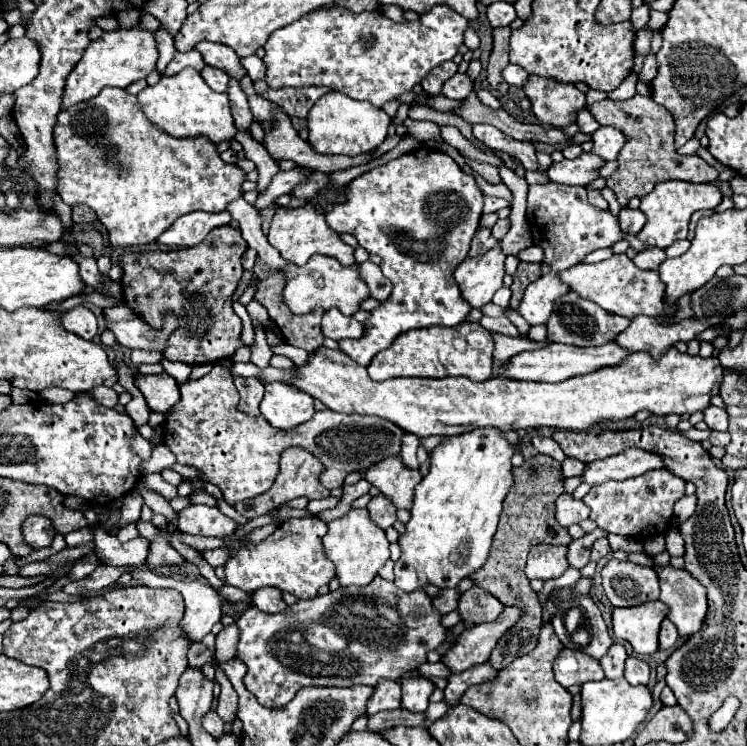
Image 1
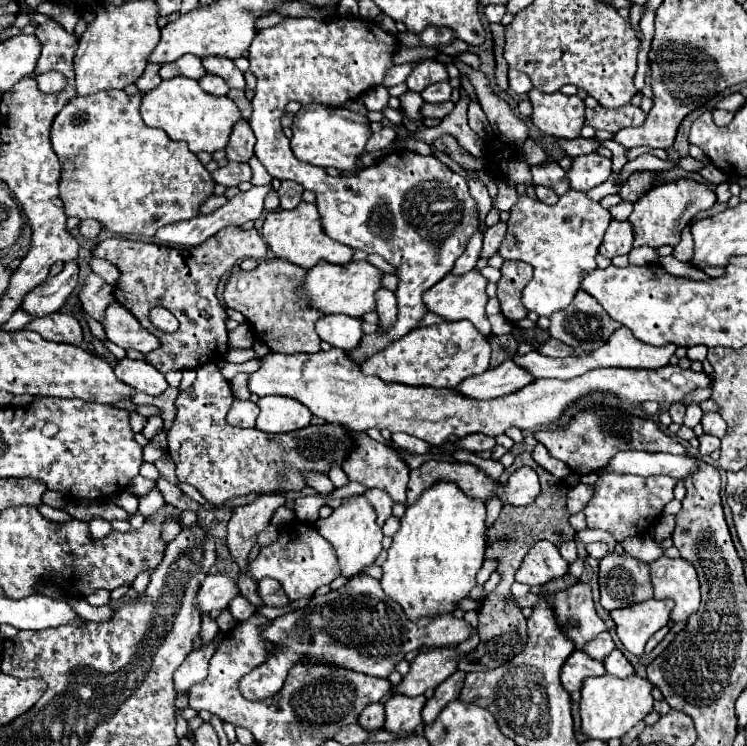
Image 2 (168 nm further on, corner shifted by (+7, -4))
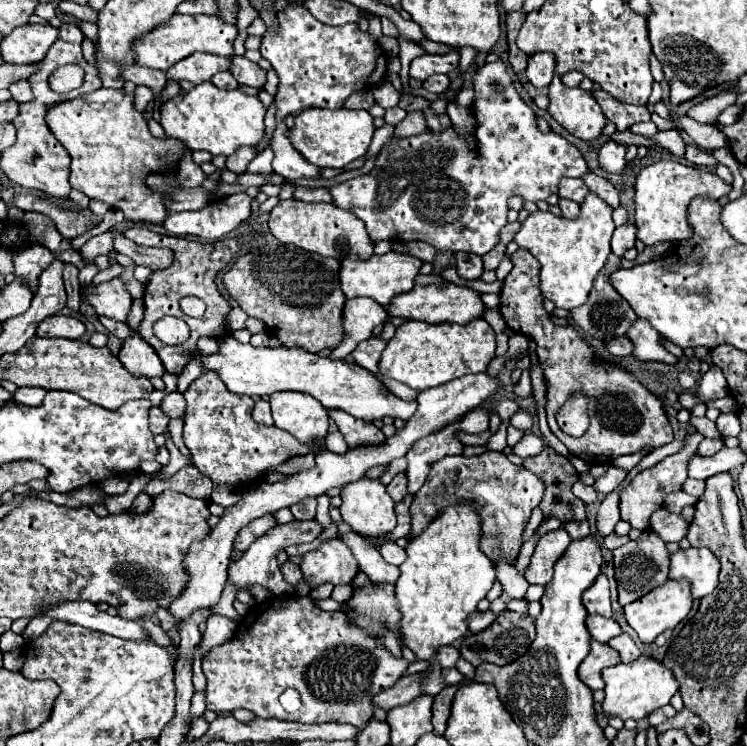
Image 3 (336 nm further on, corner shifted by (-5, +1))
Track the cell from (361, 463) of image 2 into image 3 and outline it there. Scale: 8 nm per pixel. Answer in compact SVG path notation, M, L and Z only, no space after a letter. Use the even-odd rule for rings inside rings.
M328 410L328 414L336 422L348 446L382 444L386 440L382 430L376 428L372 422L360 422L358 418L352 418L348 412L342 412L342 410Z

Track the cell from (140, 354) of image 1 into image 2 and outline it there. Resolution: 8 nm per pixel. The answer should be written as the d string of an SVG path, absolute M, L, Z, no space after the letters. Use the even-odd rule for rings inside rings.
M114 301L106 309L104 329L106 337L122 349L136 349L146 355L160 345L152 333L142 329L140 323L136 323L134 315L128 309L124 309L120 303Z

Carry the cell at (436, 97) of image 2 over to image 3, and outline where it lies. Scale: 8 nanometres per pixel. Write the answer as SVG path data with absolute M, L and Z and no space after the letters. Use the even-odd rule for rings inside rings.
M436 74L436 76L432 76L432 78L426 78L424 82L422 82L422 88L426 90L426 92L430 92L430 94L440 94L440 92L444 92L444 90L448 90L448 76L444 76L444 74Z

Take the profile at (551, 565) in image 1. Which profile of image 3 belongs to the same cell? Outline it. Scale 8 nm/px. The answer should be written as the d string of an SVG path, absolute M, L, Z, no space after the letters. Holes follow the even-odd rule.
M564 528L546 532L540 538L540 542L532 554L532 562L526 570L526 580L530 584L546 586L552 580L552 572L554 572L552 568L554 568L556 560L564 554L568 544L570 544L570 536Z

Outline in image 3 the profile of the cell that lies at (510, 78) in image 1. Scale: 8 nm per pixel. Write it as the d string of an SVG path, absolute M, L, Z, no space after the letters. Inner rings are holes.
M548 52L532 54L528 58L526 76L536 88L546 88L552 82L552 76L554 76L554 56L548 54Z

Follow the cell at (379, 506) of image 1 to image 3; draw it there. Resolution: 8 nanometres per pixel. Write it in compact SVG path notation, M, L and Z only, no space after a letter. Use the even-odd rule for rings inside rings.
M398 474L398 476L394 476L394 480L388 484L388 494L392 496L392 500L394 502L400 502L404 496L406 496L406 492L408 492L408 478L406 478L406 474Z

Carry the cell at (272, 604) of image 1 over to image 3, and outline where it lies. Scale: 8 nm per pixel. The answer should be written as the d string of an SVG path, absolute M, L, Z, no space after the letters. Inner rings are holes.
M286 560L286 564L284 564L280 570L282 570L284 580L286 580L288 584L292 584L292 586L302 580L302 570L300 570L300 566L294 564L294 562L290 562L290 560Z

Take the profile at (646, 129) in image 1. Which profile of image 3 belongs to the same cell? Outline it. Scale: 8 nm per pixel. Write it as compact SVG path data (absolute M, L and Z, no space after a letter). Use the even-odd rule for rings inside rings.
M592 90L592 96L600 104L604 116L610 122L614 122L618 130L628 130L636 122L650 120L650 110L646 106L634 106L634 104L620 102L620 100L608 96L608 92L604 92L604 90Z

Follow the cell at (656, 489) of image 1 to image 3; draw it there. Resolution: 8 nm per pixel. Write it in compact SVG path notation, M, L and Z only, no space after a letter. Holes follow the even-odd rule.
M694 432L692 436L688 436L687 444L676 454L666 456L662 462L658 462L656 466L640 472L620 494L620 518L630 522L632 528L638 530L646 530L650 524L650 516L662 508L664 496L676 490L682 490L682 484L688 478L688 458L692 458L692 454L696 453L700 442L704 440L704 436L700 432Z

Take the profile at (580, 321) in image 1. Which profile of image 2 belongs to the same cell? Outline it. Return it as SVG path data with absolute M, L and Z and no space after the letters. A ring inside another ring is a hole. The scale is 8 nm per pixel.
M578 291L566 309L550 315L550 335L568 347L592 351L602 347L620 327L586 291Z

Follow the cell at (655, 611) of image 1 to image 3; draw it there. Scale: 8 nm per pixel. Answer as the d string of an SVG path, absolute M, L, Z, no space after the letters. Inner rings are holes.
M682 578L682 580L668 580L668 582L664 582L664 586L658 586L656 590L648 592L644 598L630 602L624 608L624 614L626 614L628 624L636 630L636 634L642 642L654 642L654 638L658 634L662 634L664 630L676 628L676 624L688 616L690 608L692 608L690 582L686 578Z

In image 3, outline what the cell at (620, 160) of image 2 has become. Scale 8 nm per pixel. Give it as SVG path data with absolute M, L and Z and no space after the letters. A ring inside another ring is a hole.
M673 128L666 130L666 132L658 132L652 140L656 140L662 148L670 150L674 156L684 158L684 142L682 142L679 129Z

